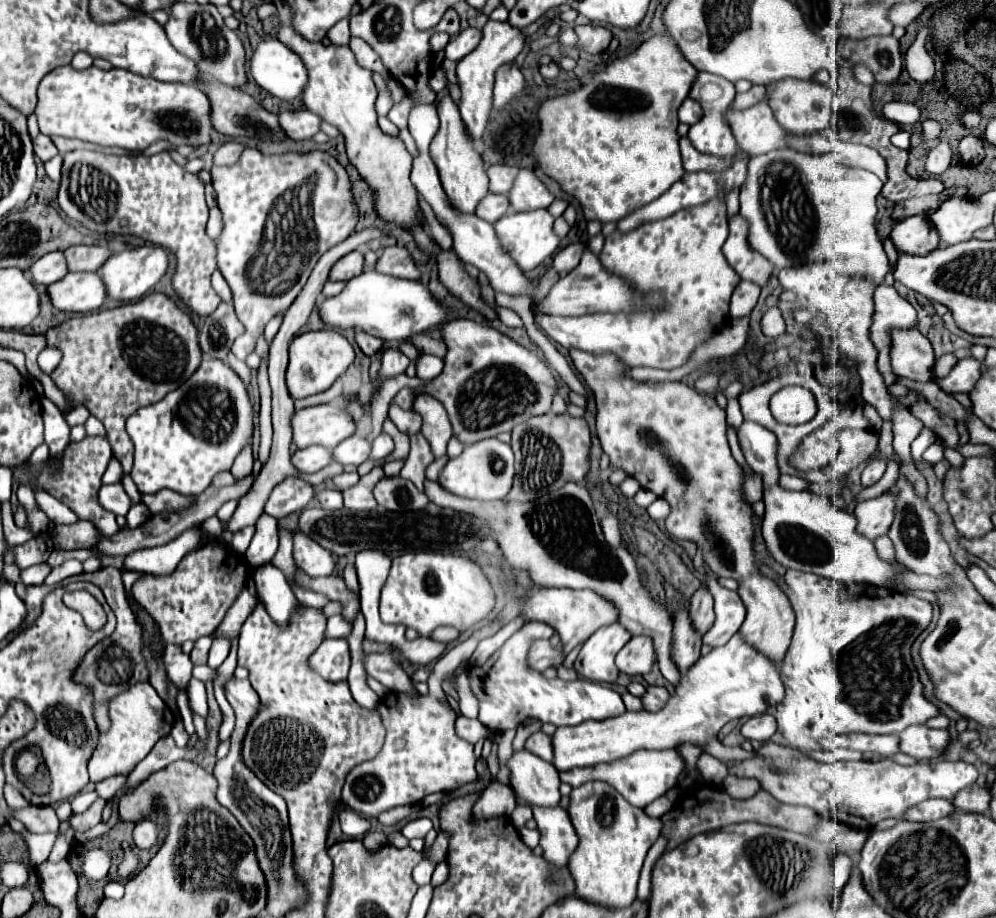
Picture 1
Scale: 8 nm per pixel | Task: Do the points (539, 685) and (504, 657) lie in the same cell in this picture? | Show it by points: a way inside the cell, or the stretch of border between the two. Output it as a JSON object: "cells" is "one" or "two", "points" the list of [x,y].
{"cells":"one","points":[[521,673]]}

